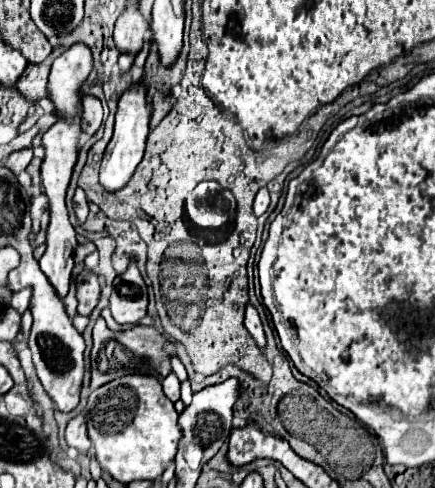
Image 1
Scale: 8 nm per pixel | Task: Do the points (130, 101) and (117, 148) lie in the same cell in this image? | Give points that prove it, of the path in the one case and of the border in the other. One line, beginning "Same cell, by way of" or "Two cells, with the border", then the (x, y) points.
Same cell, by way of (129, 125)

